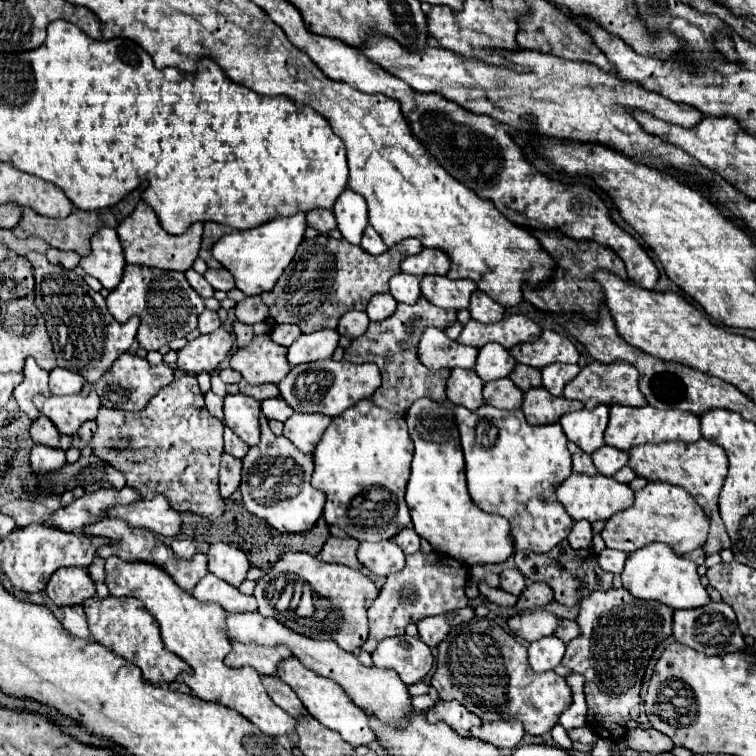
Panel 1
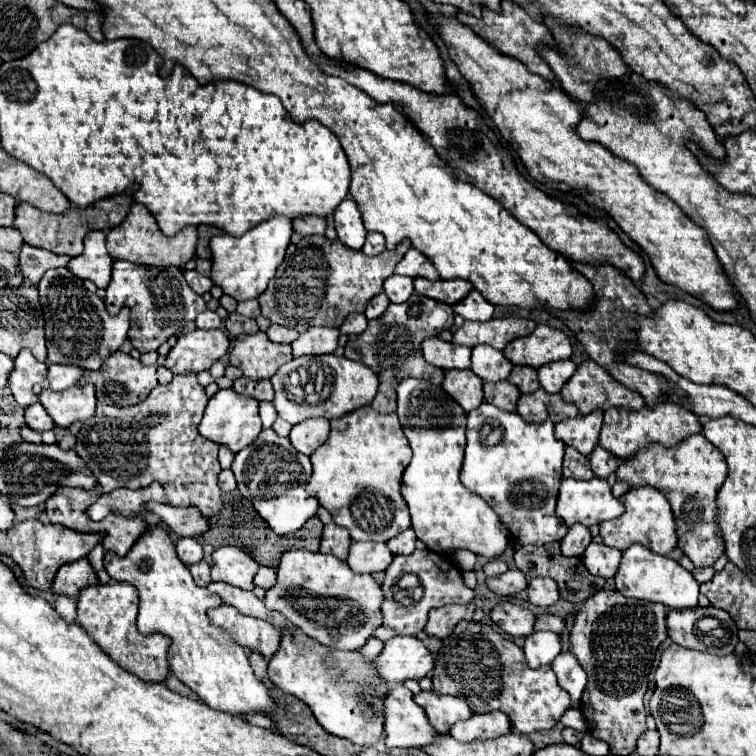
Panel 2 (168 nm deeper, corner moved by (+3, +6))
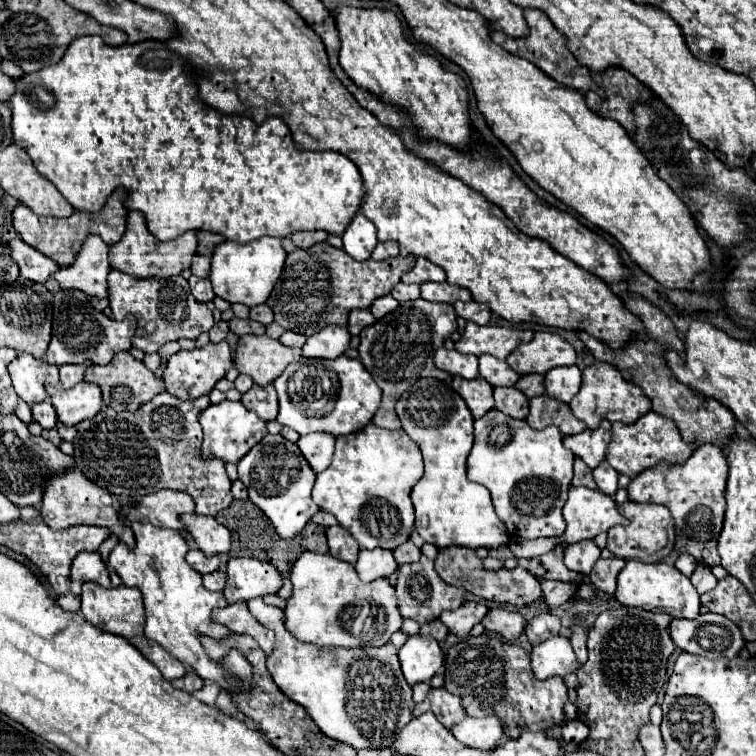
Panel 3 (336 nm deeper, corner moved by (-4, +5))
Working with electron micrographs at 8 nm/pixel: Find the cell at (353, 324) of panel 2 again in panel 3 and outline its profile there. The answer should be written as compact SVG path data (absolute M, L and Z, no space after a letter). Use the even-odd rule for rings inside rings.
M352 310L350 322L348 322L348 332L350 332L352 336L358 336L366 326L370 326L370 324L374 324L374 322L376 322L376 320L374 320L374 316L372 316L370 310Z

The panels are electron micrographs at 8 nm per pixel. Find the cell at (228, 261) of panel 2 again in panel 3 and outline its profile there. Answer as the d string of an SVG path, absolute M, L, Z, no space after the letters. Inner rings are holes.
M262 236L248 244L238 244L238 242L226 240L216 246L214 256L212 256L210 282L212 282L214 294L232 304L234 302L246 304L248 308L264 304L268 300L276 280L282 274L284 260L286 260L286 250L282 246L282 238Z

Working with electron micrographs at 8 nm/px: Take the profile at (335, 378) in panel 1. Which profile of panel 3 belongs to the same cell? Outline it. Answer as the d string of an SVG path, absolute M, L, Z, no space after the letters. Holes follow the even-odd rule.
M338 356L334 360L308 360L290 364L282 376L274 380L274 388L280 400L278 422L296 430L300 436L310 432L330 432L334 436L344 436L362 430L380 406L382 390L374 378L364 370L362 362L348 356Z

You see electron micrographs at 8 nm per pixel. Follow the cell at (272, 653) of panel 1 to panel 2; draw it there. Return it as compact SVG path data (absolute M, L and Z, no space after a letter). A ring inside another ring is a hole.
M221 605L219 609L209 609L207 615L215 625L219 625L227 633L231 633L231 637L241 647L245 647L247 651L259 649L267 661L279 649L279 641L281 641L279 631L263 619L247 617L229 605Z

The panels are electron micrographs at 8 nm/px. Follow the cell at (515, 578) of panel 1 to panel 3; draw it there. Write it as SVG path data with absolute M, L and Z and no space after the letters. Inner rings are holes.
M450 546L450 548L442 548L438 552L438 558L436 558L436 572L440 574L440 578L448 584L454 584L458 588L464 588L472 594L476 594L478 598L484 598L484 600L494 600L494 602L508 602L508 604L514 604L514 606L524 606L524 604L530 604L534 600L540 598L542 590L540 590L540 580L530 574L526 568L522 566L516 566L514 570L506 570L506 568L500 568L496 572L488 572L482 568L482 560L476 558L474 550L470 548L464 548L464 546Z

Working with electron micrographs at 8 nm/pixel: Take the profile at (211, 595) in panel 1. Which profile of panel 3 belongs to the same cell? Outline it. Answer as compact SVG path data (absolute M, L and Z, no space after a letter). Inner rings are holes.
M262 598L246 600L246 606L248 606L250 614L260 624L264 624L266 628L276 632L276 646L266 662L276 686L290 700L302 704L326 736L330 736L338 742L350 744L356 750L360 750L360 748L388 748L394 744L396 732L410 720L410 714L412 714L412 686L402 676L400 662L398 662L398 650L392 644L386 644L382 648L362 646L356 650L304 644L302 640L298 640L284 628L284 612L280 608L268 606Z

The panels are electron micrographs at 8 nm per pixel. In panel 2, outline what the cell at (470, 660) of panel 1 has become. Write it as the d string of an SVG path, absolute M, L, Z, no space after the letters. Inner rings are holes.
M461 621L453 629L453 633L443 639L443 647L439 649L435 669L433 669L433 689L437 693L465 697L473 713L503 711L509 717L511 727L523 735L553 729L559 723L561 715L571 707L569 693L559 687L551 667L539 667L539 669L527 667L521 647L517 647L513 641L499 635L491 625L473 623L473 621Z

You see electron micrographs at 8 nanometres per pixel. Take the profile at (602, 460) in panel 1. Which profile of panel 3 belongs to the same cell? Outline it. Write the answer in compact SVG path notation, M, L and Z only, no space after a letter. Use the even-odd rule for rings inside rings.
M602 460L596 468L594 468L594 480L598 484L598 490L614 496L616 488L618 488L618 472L608 464L608 460Z

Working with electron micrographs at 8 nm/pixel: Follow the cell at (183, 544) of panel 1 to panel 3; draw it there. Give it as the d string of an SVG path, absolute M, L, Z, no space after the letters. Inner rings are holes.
M188 550L186 562L188 562L196 572L200 572L200 574L214 572L214 570L218 570L218 566L220 566L220 558L218 558L216 554L206 556L206 554L200 552L200 550Z

